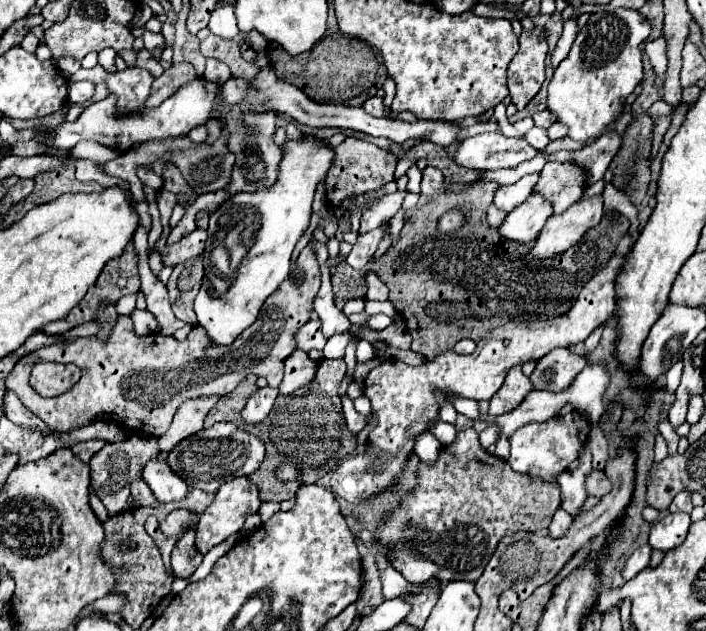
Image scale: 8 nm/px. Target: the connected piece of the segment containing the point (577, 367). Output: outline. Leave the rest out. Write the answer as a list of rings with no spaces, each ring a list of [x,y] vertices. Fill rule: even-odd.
[[[554,349],[538,361],[530,381],[534,389],[562,391],[584,369],[584,365],[586,359],[582,355],[574,355],[568,349]]]

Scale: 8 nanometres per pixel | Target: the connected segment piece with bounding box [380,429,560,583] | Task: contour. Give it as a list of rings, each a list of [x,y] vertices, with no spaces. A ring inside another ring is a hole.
[[[466,429],[458,433],[458,439],[452,445],[442,447],[436,465],[428,467],[420,463],[416,491],[410,497],[406,497],[400,503],[400,507],[384,521],[380,533],[384,543],[394,549],[394,567],[406,577],[406,581],[420,583],[434,575],[442,583],[456,579],[476,583],[478,577],[484,573],[484,567],[490,561],[502,537],[514,535],[516,531],[540,533],[548,529],[558,505],[560,489],[556,483],[550,485],[548,481],[538,481],[538,477],[514,473],[506,461],[486,453],[480,447],[478,433],[474,429]],[[432,563],[440,565],[438,573],[432,573]]]

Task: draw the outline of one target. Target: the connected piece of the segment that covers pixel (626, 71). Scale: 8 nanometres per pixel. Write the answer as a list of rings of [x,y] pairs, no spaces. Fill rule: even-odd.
[[[634,9],[594,11],[578,33],[570,55],[558,65],[548,85],[548,109],[568,125],[568,137],[588,141],[604,131],[622,111],[622,101],[642,81],[640,45],[652,27]]]

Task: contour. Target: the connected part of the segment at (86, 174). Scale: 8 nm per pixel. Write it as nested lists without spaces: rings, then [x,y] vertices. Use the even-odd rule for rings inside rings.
[[[81,159],[78,160],[76,165],[75,177],[80,181],[96,181],[100,183],[103,187],[109,187],[111,184],[117,184],[125,192],[125,181],[104,174],[100,171],[99,165],[95,164],[91,160]]]

